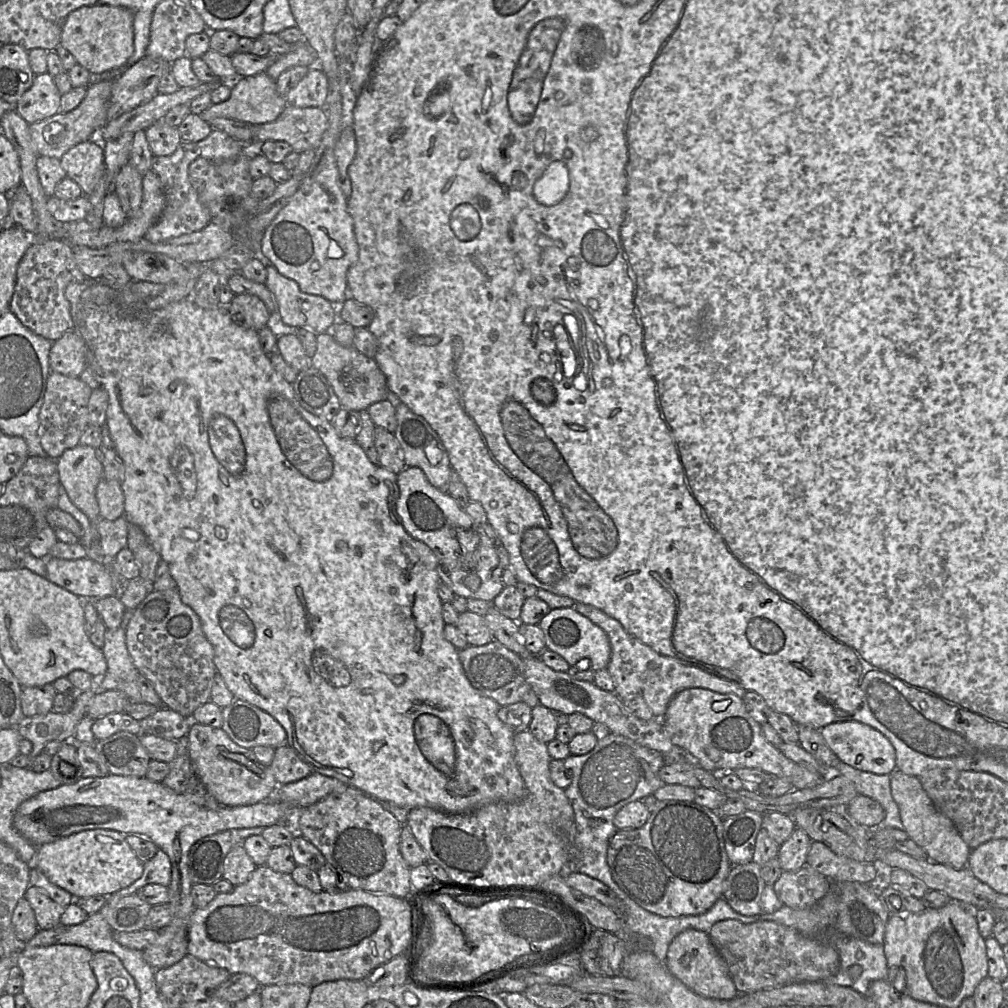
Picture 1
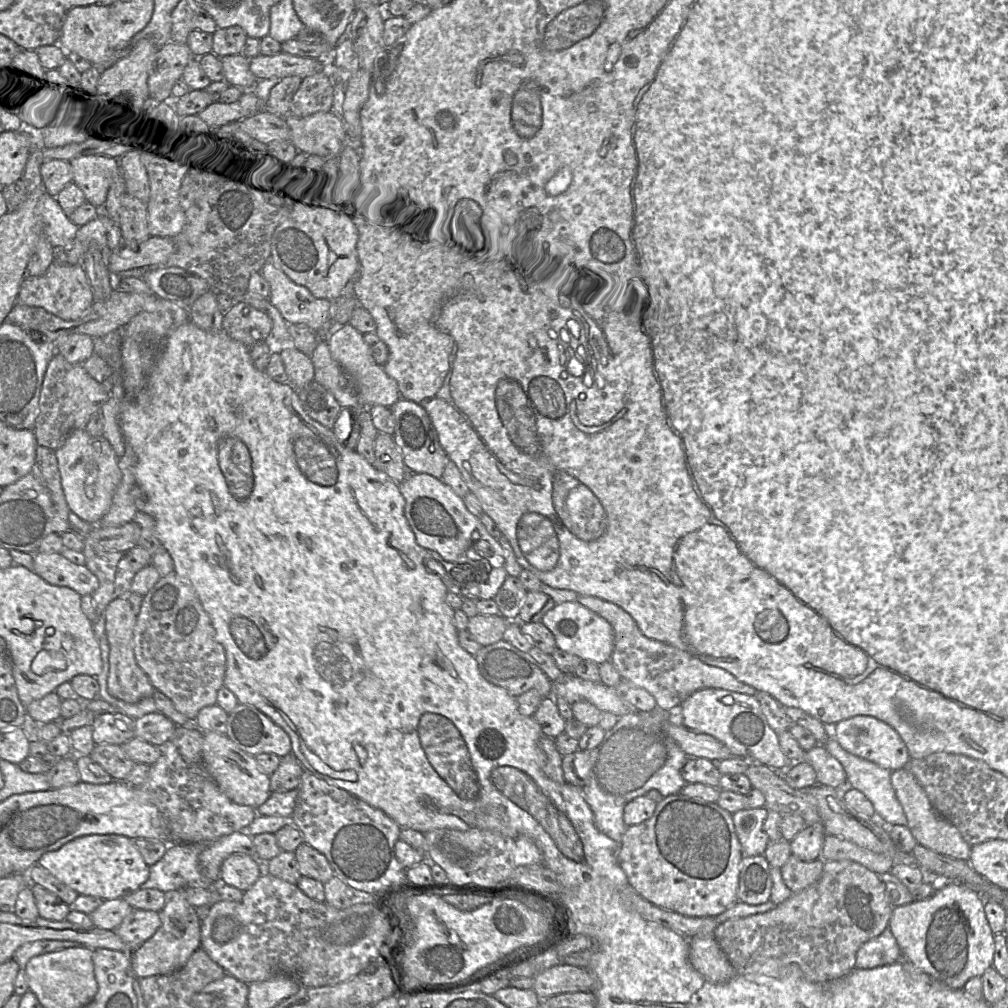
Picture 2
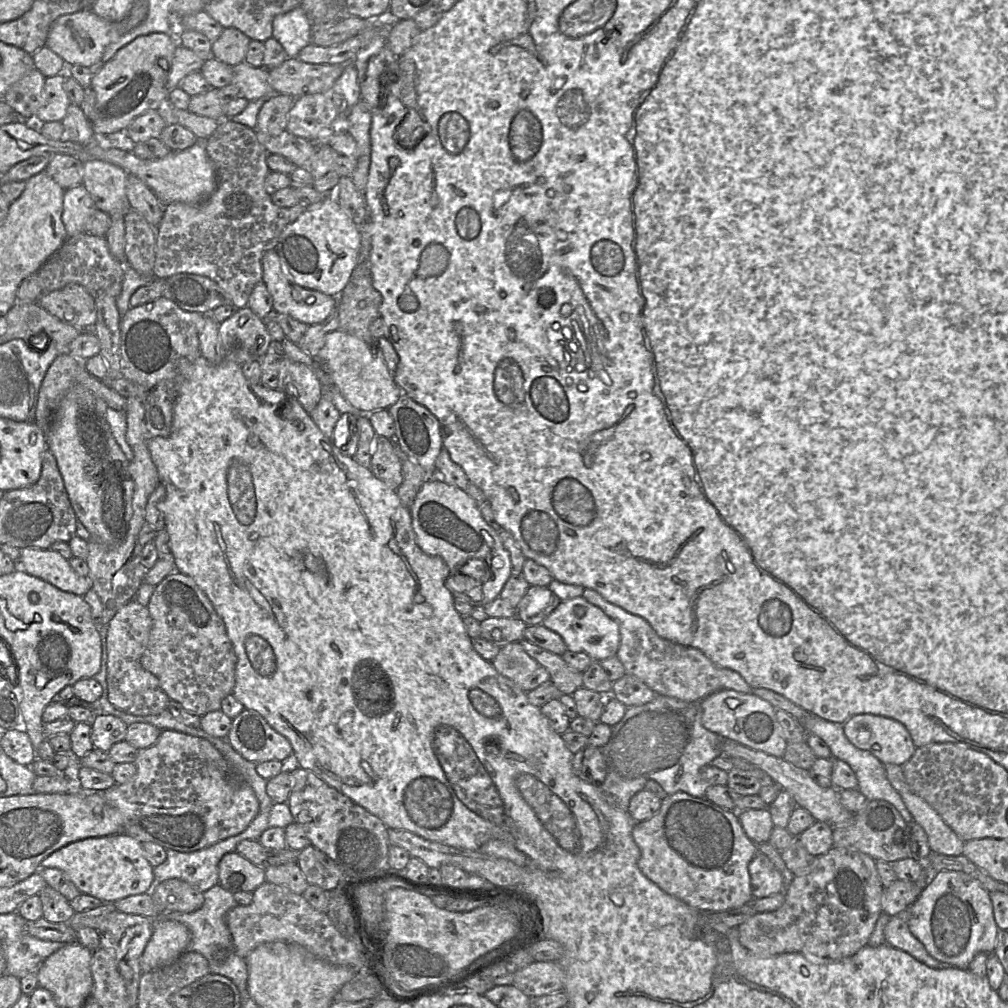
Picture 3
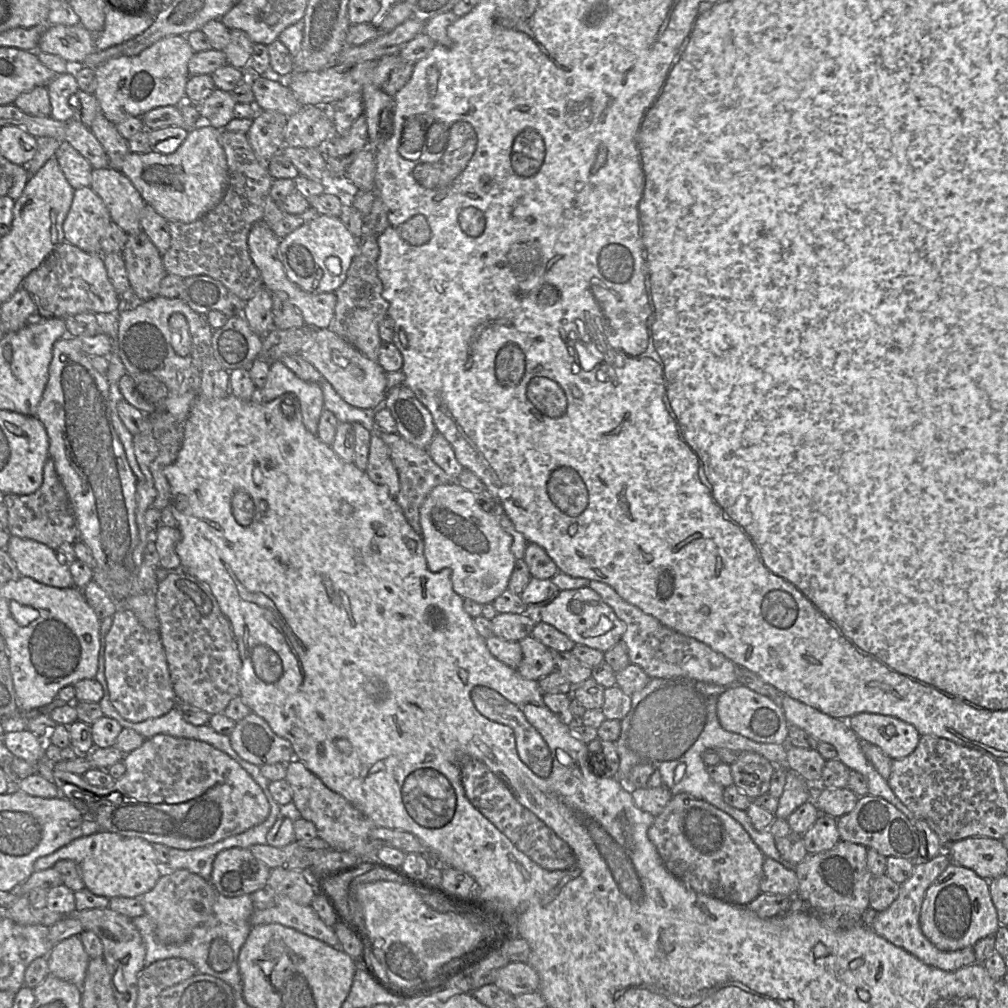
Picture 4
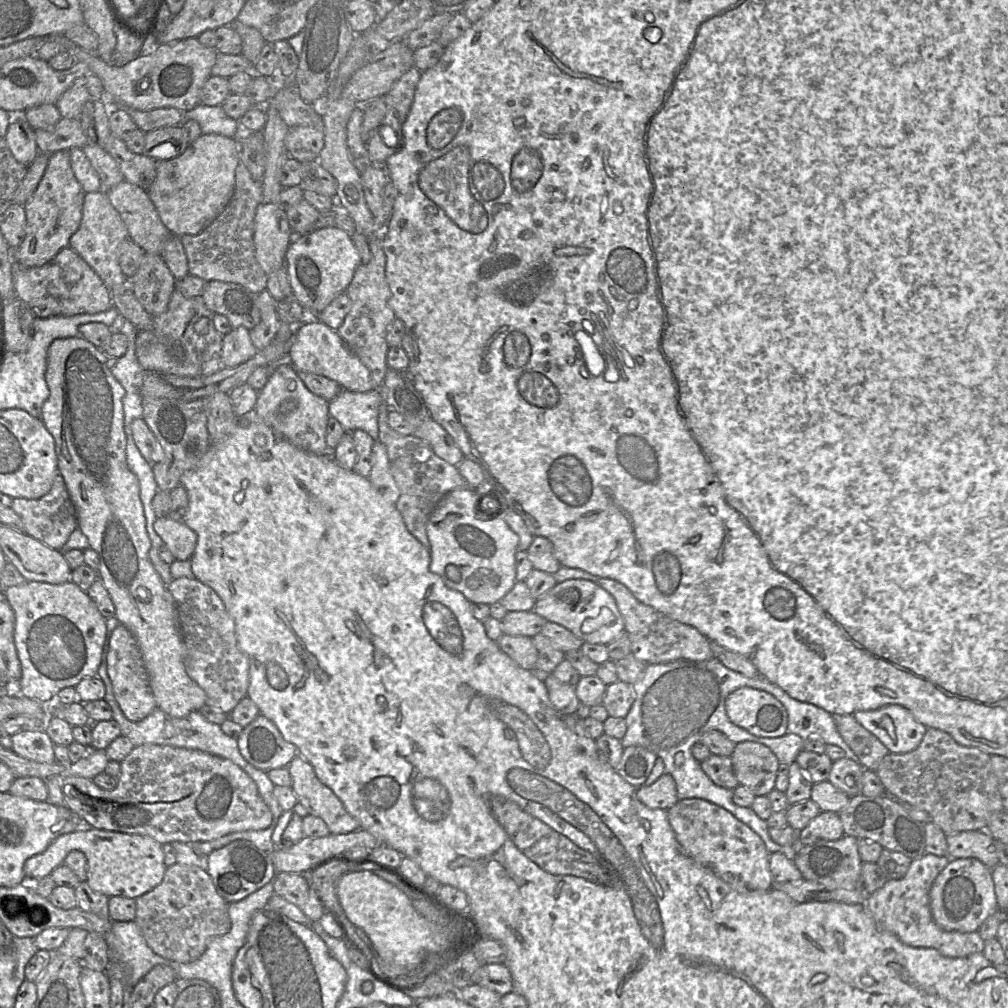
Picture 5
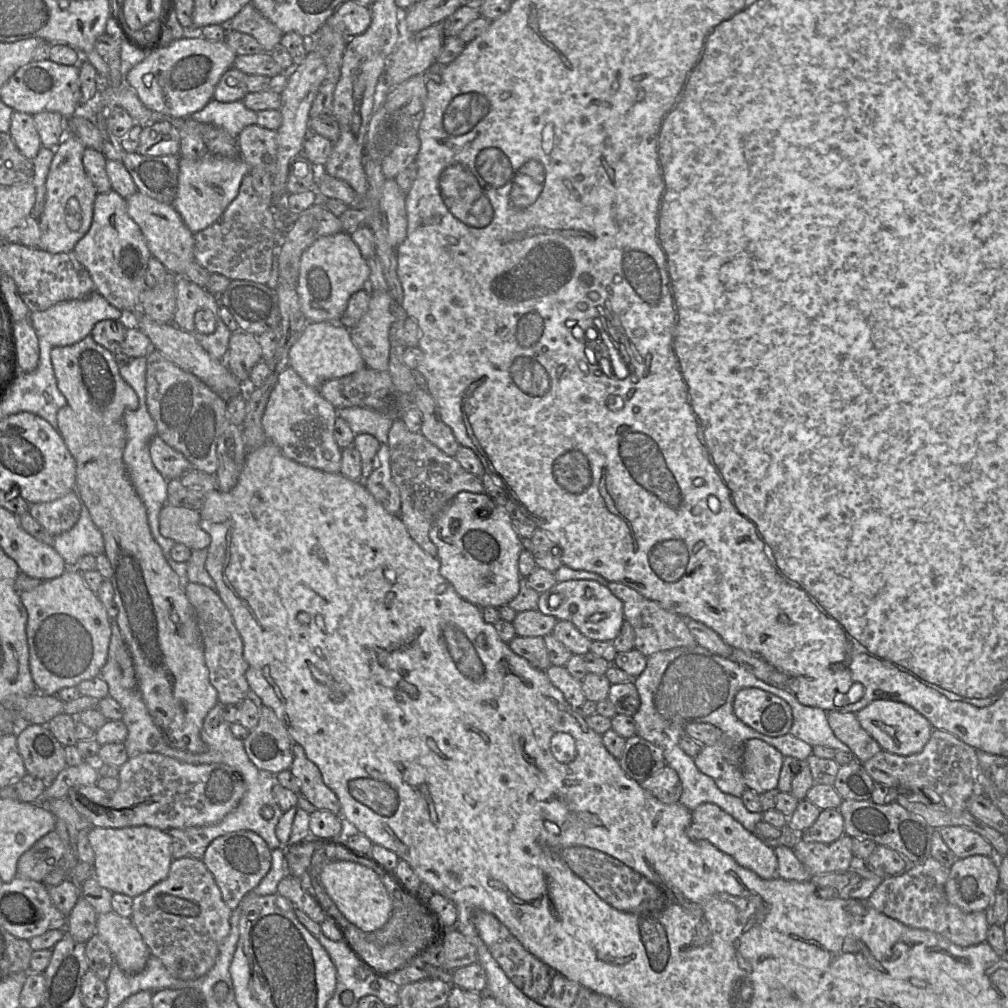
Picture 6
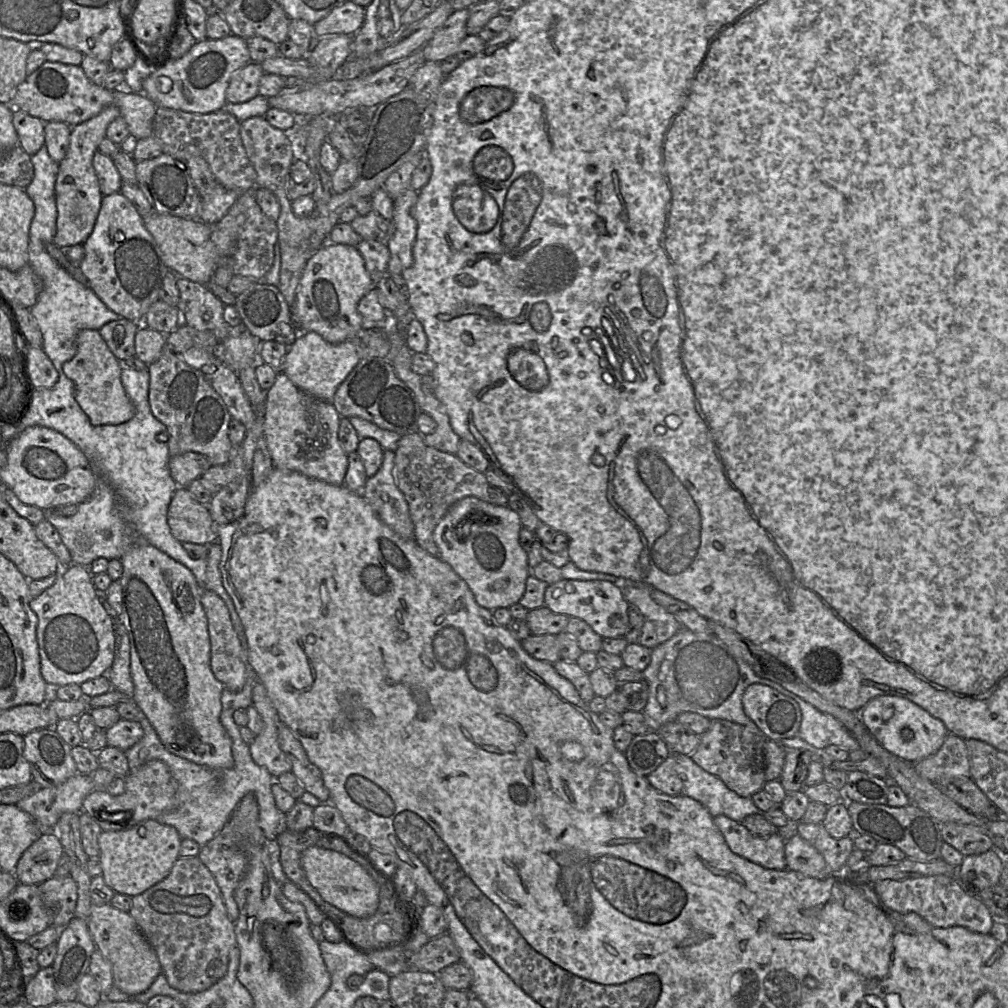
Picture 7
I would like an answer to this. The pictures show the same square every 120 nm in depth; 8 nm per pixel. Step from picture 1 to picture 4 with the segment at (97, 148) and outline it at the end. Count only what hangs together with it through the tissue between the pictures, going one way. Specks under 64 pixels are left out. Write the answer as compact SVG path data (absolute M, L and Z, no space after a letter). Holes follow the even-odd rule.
M111 167L93 169L90 188L103 200L112 221L127 235L142 231L140 215L146 202L127 176Z

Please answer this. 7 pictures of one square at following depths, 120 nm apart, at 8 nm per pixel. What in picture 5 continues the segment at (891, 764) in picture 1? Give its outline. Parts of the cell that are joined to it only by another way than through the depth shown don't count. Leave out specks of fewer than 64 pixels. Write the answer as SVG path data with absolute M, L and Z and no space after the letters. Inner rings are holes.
M899 705L859 711L853 716L894 754L904 754L917 749L928 729L917 721L910 711Z

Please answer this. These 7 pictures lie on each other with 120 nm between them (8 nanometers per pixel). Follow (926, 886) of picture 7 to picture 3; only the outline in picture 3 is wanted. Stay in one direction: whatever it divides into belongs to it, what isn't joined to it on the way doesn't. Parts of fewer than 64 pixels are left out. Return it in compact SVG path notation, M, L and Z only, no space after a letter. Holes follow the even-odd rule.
M908 909L891 916L885 927L884 936L886 944L907 952L930 968L941 969L949 967L930 956L923 944L911 933L908 927Z

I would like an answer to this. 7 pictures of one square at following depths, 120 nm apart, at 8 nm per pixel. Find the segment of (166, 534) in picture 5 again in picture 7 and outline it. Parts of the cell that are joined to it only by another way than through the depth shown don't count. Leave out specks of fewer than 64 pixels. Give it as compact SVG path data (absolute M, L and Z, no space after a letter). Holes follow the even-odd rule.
M178 487L168 507L167 522L179 542L211 545L217 541L215 523L208 507L199 503L187 488Z

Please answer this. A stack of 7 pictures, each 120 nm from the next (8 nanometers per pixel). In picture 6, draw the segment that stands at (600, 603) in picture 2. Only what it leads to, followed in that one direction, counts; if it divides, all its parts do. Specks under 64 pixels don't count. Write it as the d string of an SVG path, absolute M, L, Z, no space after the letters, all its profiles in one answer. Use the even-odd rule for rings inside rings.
M608 581L607 587L623 604L624 619L635 632L634 648L646 657L660 651L697 645L686 622L686 619L692 618L684 618L665 609L623 583Z

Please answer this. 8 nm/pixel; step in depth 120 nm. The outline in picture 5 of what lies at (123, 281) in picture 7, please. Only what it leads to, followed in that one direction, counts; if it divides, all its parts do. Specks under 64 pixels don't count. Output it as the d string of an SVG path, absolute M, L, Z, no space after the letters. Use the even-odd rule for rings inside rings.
M104 190L85 193L82 218L77 231L71 236L69 246L95 271L106 287L112 290L128 282L118 261L118 246L129 238L119 212L113 207Z

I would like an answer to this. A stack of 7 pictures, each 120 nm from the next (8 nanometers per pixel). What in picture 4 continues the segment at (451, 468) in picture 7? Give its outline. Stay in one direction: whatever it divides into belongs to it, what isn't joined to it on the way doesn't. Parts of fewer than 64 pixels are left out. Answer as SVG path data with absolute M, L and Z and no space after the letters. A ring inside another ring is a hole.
M377 425L376 428L373 434L378 435L389 448L392 462L398 472L400 489L395 497L396 501L408 523L421 536L420 508L425 499L435 487L456 481L451 481L450 477L432 460L427 450L417 448L398 433L386 433Z

